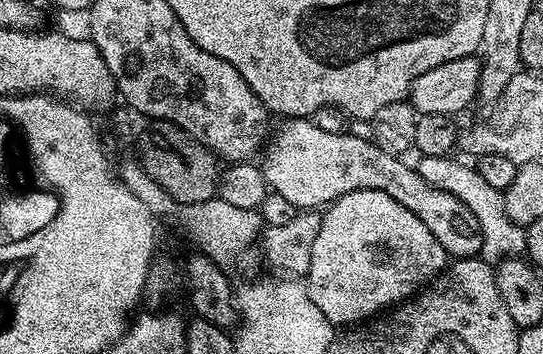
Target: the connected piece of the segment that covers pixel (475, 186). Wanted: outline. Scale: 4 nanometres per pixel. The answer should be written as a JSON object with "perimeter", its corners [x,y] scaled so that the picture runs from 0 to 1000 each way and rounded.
{"perimeter":[[[838,441],[820,446],[773,444],[768,477],[775,500],[794,525],[832,545],[845,568],[853,568],[877,613],[882,653],[888,661],[888,715],[912,734],[956,723],[971,703],[971,653],[950,638],[930,599],[930,576],[921,537],[906,531],[890,506],[873,466],[858,469],[843,458]]]}

